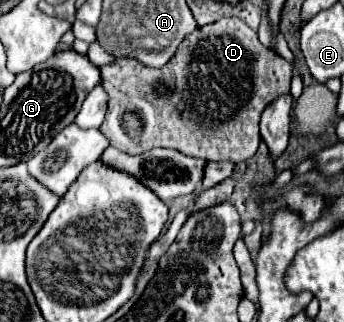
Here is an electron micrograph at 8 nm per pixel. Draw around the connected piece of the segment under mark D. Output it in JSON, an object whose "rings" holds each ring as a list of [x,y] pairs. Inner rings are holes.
{"rings":[[[221,18],[219,22],[197,28],[181,42],[171,62],[167,62],[163,68],[147,68],[137,60],[117,58],[111,64],[99,66],[99,70],[101,86],[109,94],[107,116],[99,130],[115,148],[127,154],[141,154],[151,148],[173,148],[193,158],[225,160],[235,164],[251,158],[257,152],[261,142],[259,116],[263,108],[279,94],[285,94],[291,84],[291,64],[269,54],[269,50],[259,42],[257,32],[239,18]],[[127,108],[135,110],[143,120],[143,132],[137,138],[131,138],[123,128],[121,116]]]}

